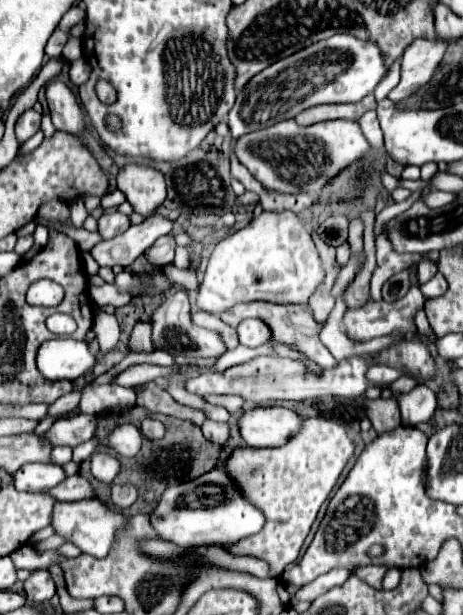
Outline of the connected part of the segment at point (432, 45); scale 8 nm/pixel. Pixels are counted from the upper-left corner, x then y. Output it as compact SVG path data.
M416 39L412 41L404 55L402 55L402 69L400 69L400 83L388 93L388 97L398 103L406 97L410 97L414 91L418 91L422 85L426 85L434 71L438 69L442 57L446 51L446 43L436 39Z

